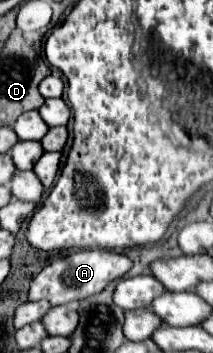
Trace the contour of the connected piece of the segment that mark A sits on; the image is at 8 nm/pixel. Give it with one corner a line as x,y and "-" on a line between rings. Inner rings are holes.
77,250
65,258
53,260
49,266
45,266
31,282
29,288
29,300
49,300
53,306
67,304
71,300
83,300
87,296
93,296
101,292
109,282
119,280
123,274
127,274
133,266
133,260
125,254
111,252
111,250

